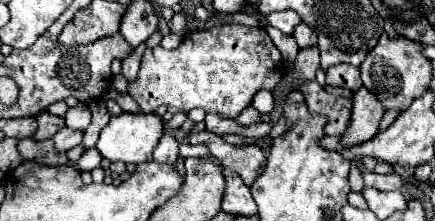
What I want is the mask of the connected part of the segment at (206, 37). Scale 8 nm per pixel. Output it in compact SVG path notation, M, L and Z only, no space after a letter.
M217 24L217 26L205 28L205 30L197 30L197 32L187 34L187 36L183 38L183 42L181 42L175 50L165 50L165 48L161 48L161 46L155 46L155 48L151 48L151 50L147 48L145 54L143 54L143 60L141 60L141 70L139 70L139 74L137 74L137 80L127 84L127 92L129 92L129 96L133 96L133 100L139 104L139 108L141 108L145 114L155 112L157 106L165 104L165 106L171 106L171 108L183 110L183 112L189 112L189 110L193 110L193 108L203 108L205 112L211 112L211 110L213 110L213 112L219 112L219 114L225 116L225 118L237 118L237 116L251 104L251 100L253 100L253 96L255 96L257 90L273 90L273 88L281 82L281 78L283 78L283 68L275 62L277 58L279 58L279 62L281 62L279 50L275 48L275 44L271 42L271 38L267 36L267 32L265 32L263 28L249 28L249 26L241 26L241 24Z

